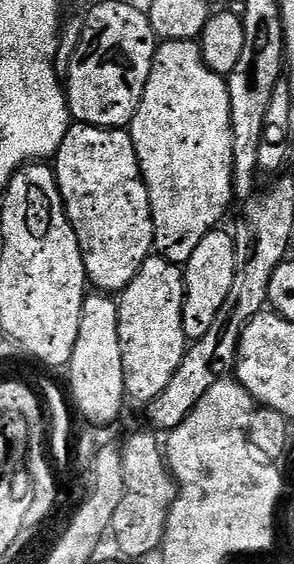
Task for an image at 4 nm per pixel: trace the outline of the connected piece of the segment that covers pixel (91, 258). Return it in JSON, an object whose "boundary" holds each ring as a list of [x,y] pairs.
{"boundary":[[[73,123],[62,146],[56,151],[54,171],[60,187],[60,196],[64,199],[64,209],[78,234],[89,285],[109,294],[123,292],[126,286],[130,286],[138,270],[142,270],[142,262],[146,262],[149,256],[153,255],[156,242],[148,187],[145,186],[144,176],[140,173],[140,163],[134,150],[131,131]]]}

